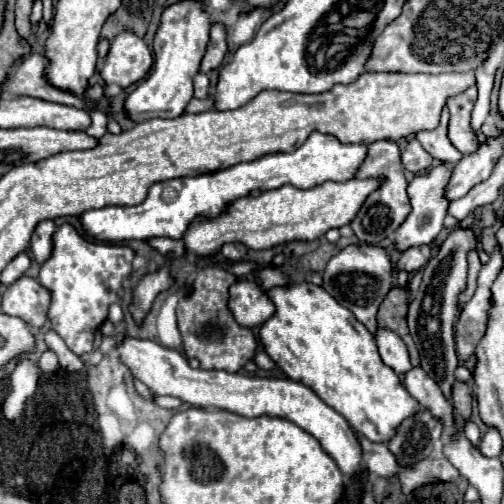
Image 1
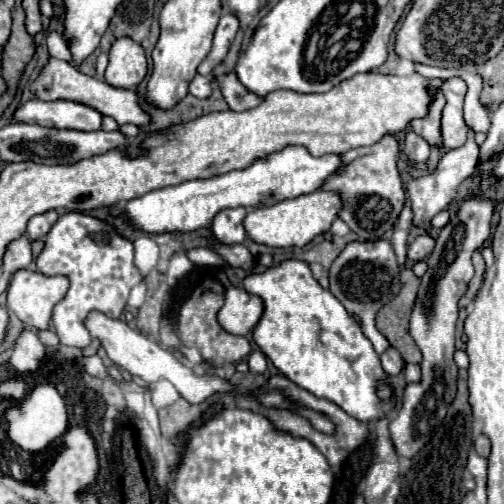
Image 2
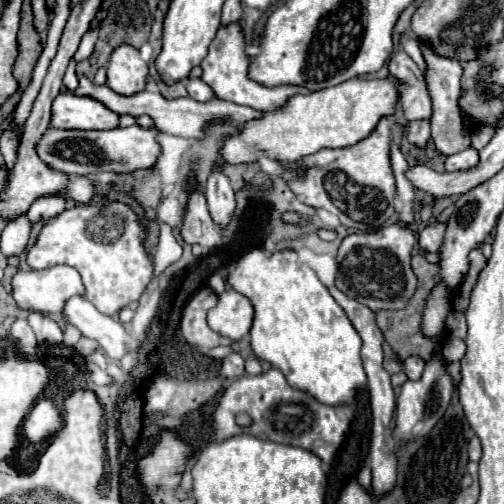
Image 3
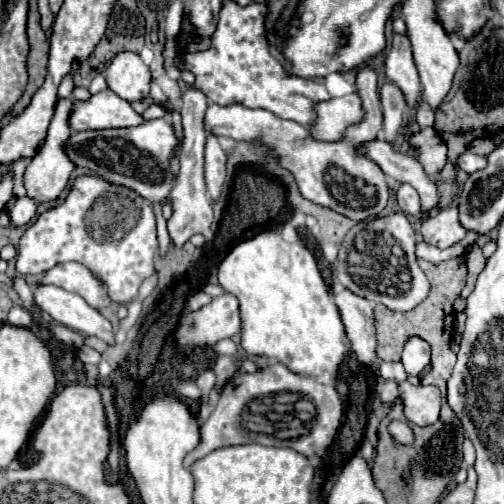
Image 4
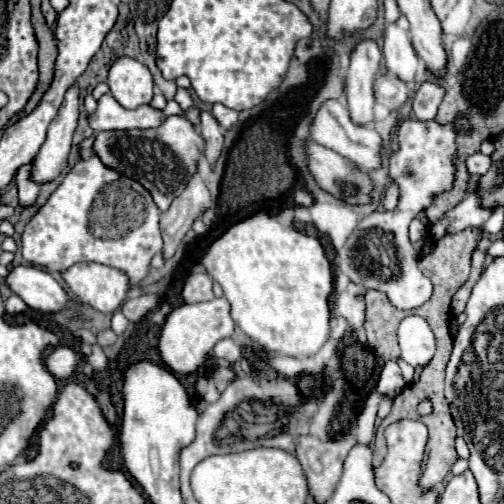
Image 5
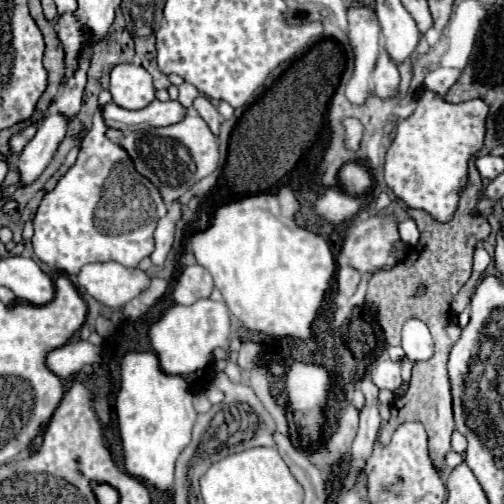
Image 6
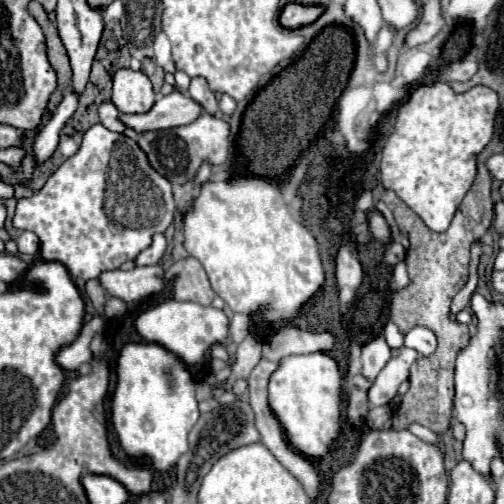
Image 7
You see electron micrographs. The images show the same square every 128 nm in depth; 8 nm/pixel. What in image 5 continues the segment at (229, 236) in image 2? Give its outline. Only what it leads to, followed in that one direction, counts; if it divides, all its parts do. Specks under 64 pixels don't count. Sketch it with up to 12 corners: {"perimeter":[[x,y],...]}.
{"perimeter":[[208,110],[200,112],[200,134],[206,140],[206,160],[214,164],[224,138]]}

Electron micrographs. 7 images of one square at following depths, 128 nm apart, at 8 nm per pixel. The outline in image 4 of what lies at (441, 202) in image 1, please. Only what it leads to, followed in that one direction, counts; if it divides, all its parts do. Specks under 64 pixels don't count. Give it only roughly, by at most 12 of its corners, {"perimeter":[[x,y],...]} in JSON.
{"perimeter":[[470,150],[456,160],[458,168],[468,174],[488,166],[484,156]]}

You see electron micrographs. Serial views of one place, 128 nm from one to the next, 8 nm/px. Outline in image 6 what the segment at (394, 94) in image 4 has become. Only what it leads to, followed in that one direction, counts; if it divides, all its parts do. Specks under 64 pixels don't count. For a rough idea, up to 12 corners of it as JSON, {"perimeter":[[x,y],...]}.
{"perimeter":[[382,50],[372,72],[374,94],[396,94],[400,76]]}

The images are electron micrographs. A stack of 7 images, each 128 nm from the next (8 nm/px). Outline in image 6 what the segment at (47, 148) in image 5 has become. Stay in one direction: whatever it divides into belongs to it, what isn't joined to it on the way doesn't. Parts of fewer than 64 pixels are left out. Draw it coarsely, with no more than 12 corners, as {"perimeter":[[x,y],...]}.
{"perimeter":[[90,48],[54,102],[68,118],[78,114],[86,88]]}

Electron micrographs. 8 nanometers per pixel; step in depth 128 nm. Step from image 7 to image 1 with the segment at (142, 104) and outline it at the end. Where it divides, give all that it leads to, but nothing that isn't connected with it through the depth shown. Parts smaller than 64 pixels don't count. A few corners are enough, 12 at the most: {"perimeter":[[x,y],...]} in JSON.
{"perimeter":[[120,32],[100,68],[106,84],[142,80],[152,54],[132,32]]}

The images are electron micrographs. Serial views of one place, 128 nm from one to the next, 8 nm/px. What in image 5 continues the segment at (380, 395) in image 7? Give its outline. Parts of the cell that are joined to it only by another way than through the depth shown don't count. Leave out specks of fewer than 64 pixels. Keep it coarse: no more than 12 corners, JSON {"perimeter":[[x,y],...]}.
{"perimeter":[[386,362],[376,390],[394,398],[406,382],[398,364]]}

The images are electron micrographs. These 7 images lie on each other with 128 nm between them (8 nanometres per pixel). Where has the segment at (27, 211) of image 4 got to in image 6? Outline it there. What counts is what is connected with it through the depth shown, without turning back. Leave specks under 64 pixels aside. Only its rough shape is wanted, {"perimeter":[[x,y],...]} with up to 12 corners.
{"perimeter":[[56,106],[18,158],[20,184],[44,172],[68,122]]}

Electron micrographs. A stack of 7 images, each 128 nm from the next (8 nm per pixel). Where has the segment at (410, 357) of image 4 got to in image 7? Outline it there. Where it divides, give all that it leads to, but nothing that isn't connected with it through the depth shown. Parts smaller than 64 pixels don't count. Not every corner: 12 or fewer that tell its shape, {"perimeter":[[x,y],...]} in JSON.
{"perimeter":[[414,326],[404,336],[404,346],[430,356],[436,336],[430,328]]}

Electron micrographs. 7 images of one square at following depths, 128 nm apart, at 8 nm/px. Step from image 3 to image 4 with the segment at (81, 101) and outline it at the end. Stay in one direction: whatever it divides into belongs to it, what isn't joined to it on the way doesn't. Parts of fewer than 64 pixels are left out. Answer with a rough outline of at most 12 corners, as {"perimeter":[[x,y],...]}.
{"perimeter":[[112,90],[74,102],[70,128],[104,130],[144,124]]}

